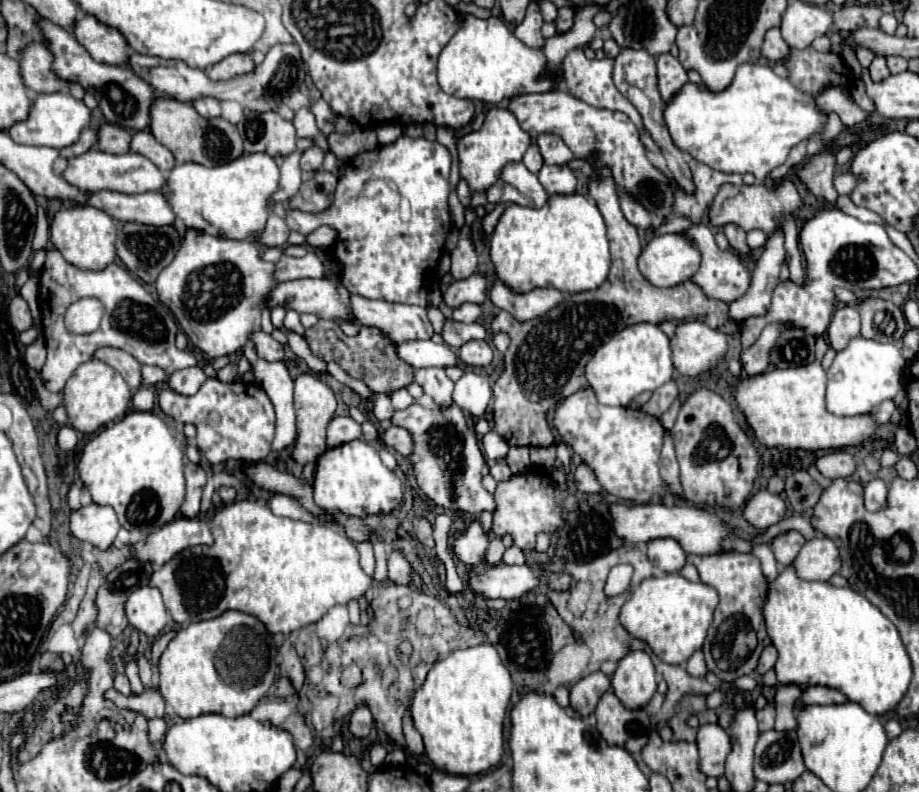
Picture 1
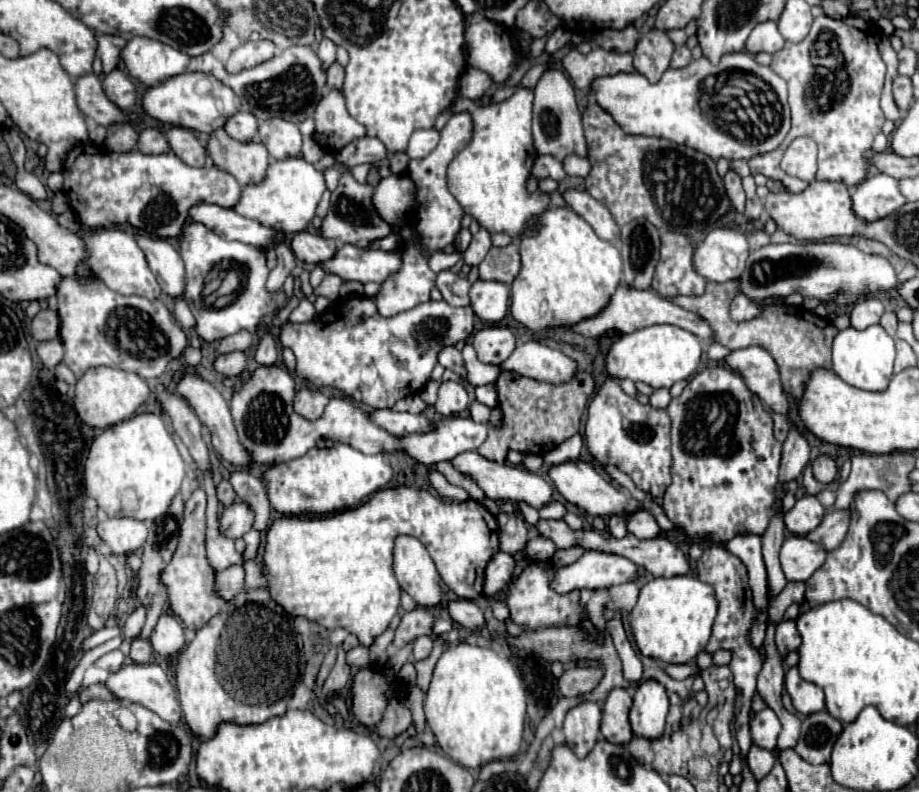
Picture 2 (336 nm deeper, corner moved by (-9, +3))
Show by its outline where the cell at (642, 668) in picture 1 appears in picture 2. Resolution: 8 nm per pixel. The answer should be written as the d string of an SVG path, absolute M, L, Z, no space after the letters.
M657 680L641 682L633 696L633 708L629 714L633 732L649 740L659 738L665 730L667 710L669 710L669 698L665 688Z

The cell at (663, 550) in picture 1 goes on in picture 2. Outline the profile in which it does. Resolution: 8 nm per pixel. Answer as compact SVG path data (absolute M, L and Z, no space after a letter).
M647 510L627 516L627 528L631 534L635 534L641 540L653 540L655 536L661 536L661 528L659 528L657 520Z

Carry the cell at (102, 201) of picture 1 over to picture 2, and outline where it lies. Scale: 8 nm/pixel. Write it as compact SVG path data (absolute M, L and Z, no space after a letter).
M195 204L189 212L187 222L207 224L207 228L223 236L225 240L247 242L263 250L273 248L277 242L273 230L261 226L255 220L239 216L233 208L219 208L217 204Z

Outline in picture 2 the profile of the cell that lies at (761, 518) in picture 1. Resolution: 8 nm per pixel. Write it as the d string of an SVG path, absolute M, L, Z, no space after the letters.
M803 496L791 510L785 512L785 528L793 534L805 536L821 522L823 514L825 508L821 508L821 502L815 496Z

